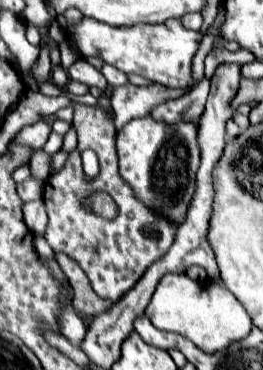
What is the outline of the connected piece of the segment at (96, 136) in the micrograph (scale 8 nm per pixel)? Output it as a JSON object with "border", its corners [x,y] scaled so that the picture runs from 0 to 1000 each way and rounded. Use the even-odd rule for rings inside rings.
{"border":[[[380,265],[373,281],[380,281],[373,292],[274,281],[281,286],[274,335],[297,357],[297,395],[259,422],[236,459],[175,486],[160,541],[175,551],[190,600],[167,627],[167,643],[198,665],[198,676],[251,686],[304,714],[304,724],[327,735],[350,768],[350,784],[380,805],[441,816],[494,784],[502,768],[532,757],[532,746],[548,746],[548,735],[578,708],[608,703],[639,681],[646,659],[662,654],[669,622],[639,595],[586,578],[563,557],[532,557],[510,519],[487,514],[487,503],[456,481],[433,395],[441,351],[426,319],[403,308],[418,297],[418,270]],[[327,400],[357,405],[380,438],[380,470],[350,497],[319,486],[312,465],[304,411]],[[357,519],[411,519],[426,530],[426,541],[449,557],[441,589],[411,595],[395,584],[357,578],[342,557],[327,557],[327,535],[350,530]]]}

